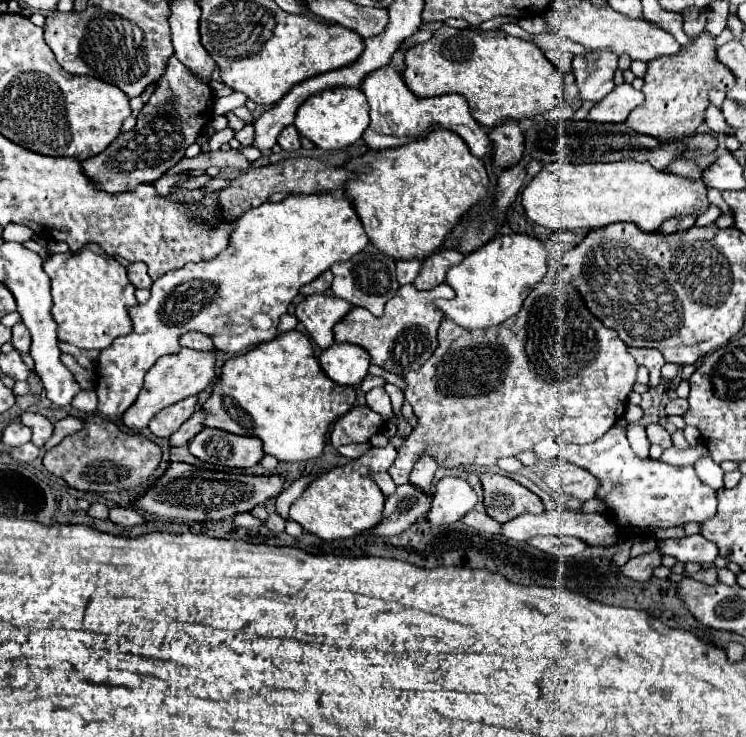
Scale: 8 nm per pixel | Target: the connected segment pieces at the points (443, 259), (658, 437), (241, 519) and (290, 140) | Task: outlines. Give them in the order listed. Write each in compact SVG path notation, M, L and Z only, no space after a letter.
M438 250L436 254L432 254L430 258L426 258L422 262L422 270L420 270L418 278L414 280L414 286L418 290L432 290L434 286L438 286L446 280L448 268L454 264L460 264L462 258L464 258L464 254L460 254L456 250Z
M648 424L646 426L646 434L648 434L648 440L650 444L658 444L662 448L670 448L672 446L672 438L670 434L664 430L664 426L660 424Z
M244 512L244 514L236 514L234 518L234 524L236 526L244 526L244 528L258 528L262 522L260 520L256 520L252 514L248 514L248 512Z
M294 124L286 126L286 128L280 132L278 144L280 144L282 150L286 150L286 152L292 152L292 150L298 150L298 148L300 148L300 134L298 134L298 130L296 130Z

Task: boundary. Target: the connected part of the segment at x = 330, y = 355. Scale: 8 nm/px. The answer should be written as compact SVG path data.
M334 342L330 348L322 350L318 362L330 380L344 386L360 386L362 378L368 374L370 354L356 344Z

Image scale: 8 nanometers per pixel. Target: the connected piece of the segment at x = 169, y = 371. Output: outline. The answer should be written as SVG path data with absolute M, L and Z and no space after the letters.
M180 348L180 352L174 356L162 356L162 360L158 360L158 364L154 364L154 368L150 368L150 372L146 374L142 392L138 394L138 400L124 412L122 422L134 432L142 430L144 426L148 426L150 418L154 414L158 414L160 410L168 408L188 396L200 394L208 384L212 384L212 380L216 378L214 368L216 368L216 350L214 348L206 350L206 352Z

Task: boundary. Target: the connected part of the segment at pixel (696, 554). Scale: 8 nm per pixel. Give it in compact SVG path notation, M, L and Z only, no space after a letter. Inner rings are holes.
M700 534L662 540L658 546L662 548L664 554L670 554L682 562L700 562L700 564L708 562L710 564L718 556L718 548Z

